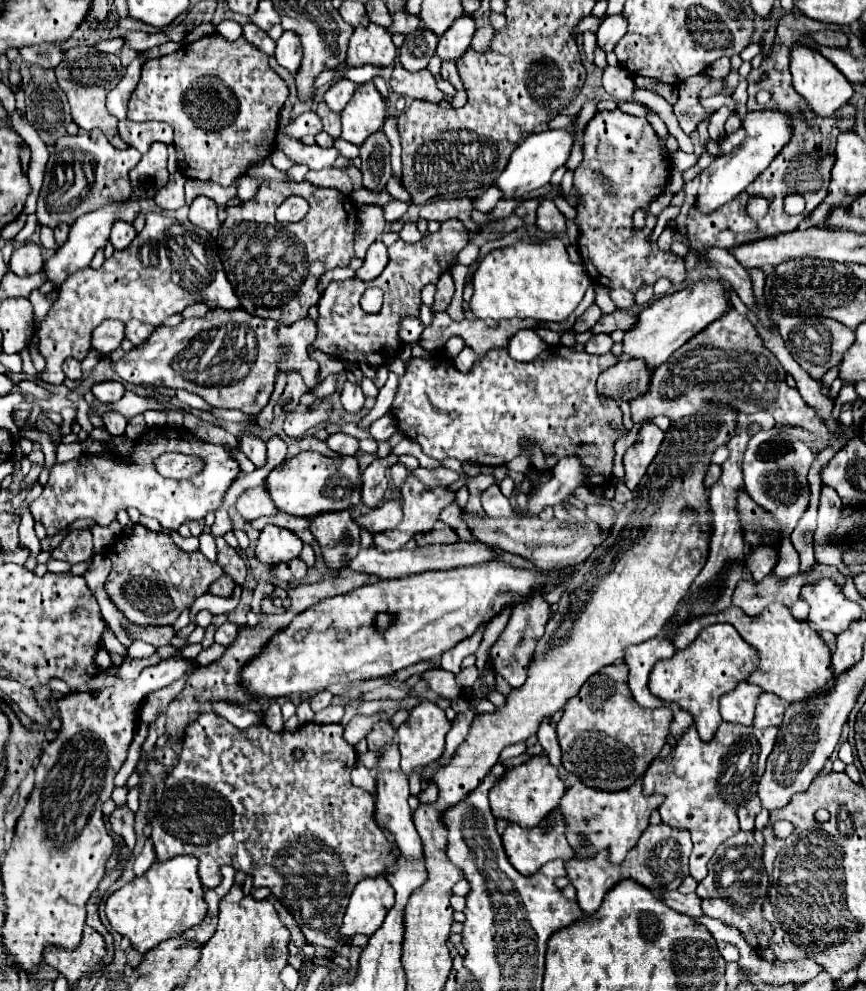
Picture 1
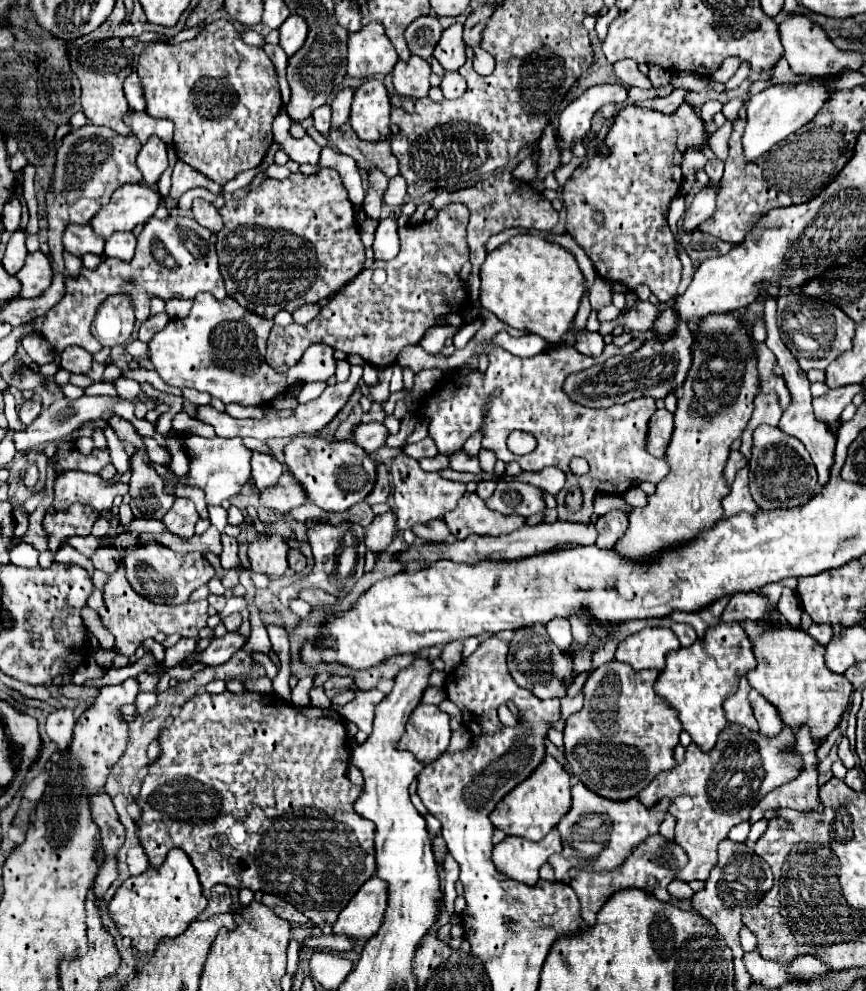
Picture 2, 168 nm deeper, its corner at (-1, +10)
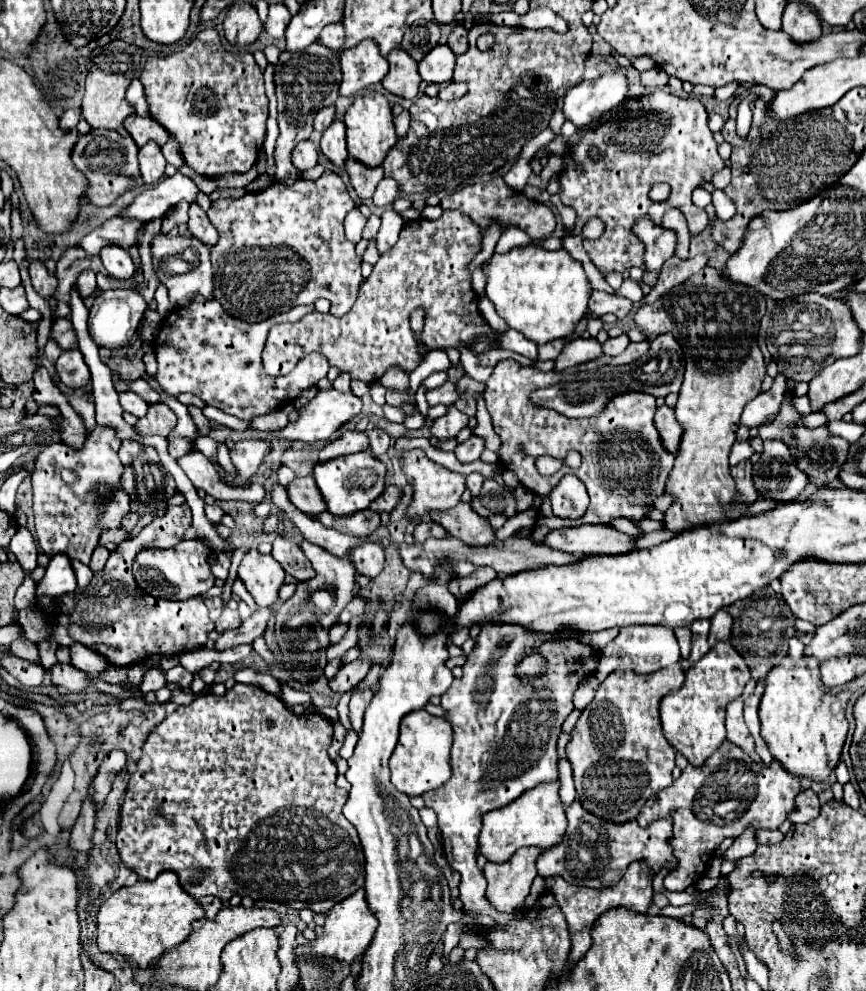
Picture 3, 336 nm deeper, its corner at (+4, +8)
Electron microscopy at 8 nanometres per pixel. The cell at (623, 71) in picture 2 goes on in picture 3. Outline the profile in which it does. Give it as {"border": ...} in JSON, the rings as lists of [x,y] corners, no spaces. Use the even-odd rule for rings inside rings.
{"border":[[[654,66],[652,70],[642,72],[640,82],[642,82],[642,86],[646,86],[646,88],[650,88],[650,90],[662,88],[662,86],[666,86],[666,82],[668,82],[668,74],[666,74],[664,70],[660,70],[660,68]]]}

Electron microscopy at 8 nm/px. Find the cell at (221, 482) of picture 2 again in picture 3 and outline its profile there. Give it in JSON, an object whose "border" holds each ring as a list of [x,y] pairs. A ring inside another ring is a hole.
{"border":[[[266,440],[236,442],[234,448],[230,450],[230,458],[236,468],[236,476],[226,474],[226,480],[222,480],[222,482],[230,484],[230,486],[240,486],[240,484],[248,482],[254,476],[254,472],[258,470],[258,466],[268,450],[270,450],[270,444]]]}

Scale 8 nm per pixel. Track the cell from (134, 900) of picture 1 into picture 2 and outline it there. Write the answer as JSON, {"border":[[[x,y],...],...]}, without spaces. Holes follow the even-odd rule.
{"border":[[[171,850],[161,868],[149,868],[141,876],[125,880],[111,904],[109,916],[115,922],[121,936],[131,938],[133,948],[141,952],[153,952],[163,938],[175,938],[187,930],[187,926],[207,908],[207,898],[199,884],[197,872],[183,850]]]}

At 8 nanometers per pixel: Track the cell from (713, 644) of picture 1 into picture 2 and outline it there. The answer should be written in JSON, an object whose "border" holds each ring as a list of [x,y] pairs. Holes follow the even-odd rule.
{"border":[[[719,622],[707,630],[705,640],[697,640],[689,648],[681,648],[667,654],[667,666],[661,672],[655,692],[667,700],[667,704],[677,712],[683,730],[689,732],[693,742],[709,752],[719,732],[727,726],[723,702],[735,694],[741,676],[755,668],[753,646],[741,624],[737,622]]]}

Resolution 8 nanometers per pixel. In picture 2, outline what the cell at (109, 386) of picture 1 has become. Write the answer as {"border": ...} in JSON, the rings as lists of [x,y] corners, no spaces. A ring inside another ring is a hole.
{"border":[[[119,378],[115,382],[115,388],[117,388],[117,394],[125,400],[137,400],[137,396],[141,394],[141,386],[139,382],[135,380],[127,380],[127,378]]]}

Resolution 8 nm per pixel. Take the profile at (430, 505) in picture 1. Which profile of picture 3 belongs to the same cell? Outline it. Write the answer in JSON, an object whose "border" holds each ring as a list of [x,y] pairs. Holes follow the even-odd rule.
{"border":[[[410,450],[402,456],[400,460],[400,468],[408,480],[408,484],[414,490],[414,496],[410,500],[410,506],[406,510],[406,518],[412,522],[422,520],[424,516],[432,514],[432,512],[446,512],[450,508],[454,508],[460,502],[460,496],[466,488],[466,478],[458,472],[450,472],[448,468],[434,464],[432,460],[428,460],[428,456],[422,450]]]}

